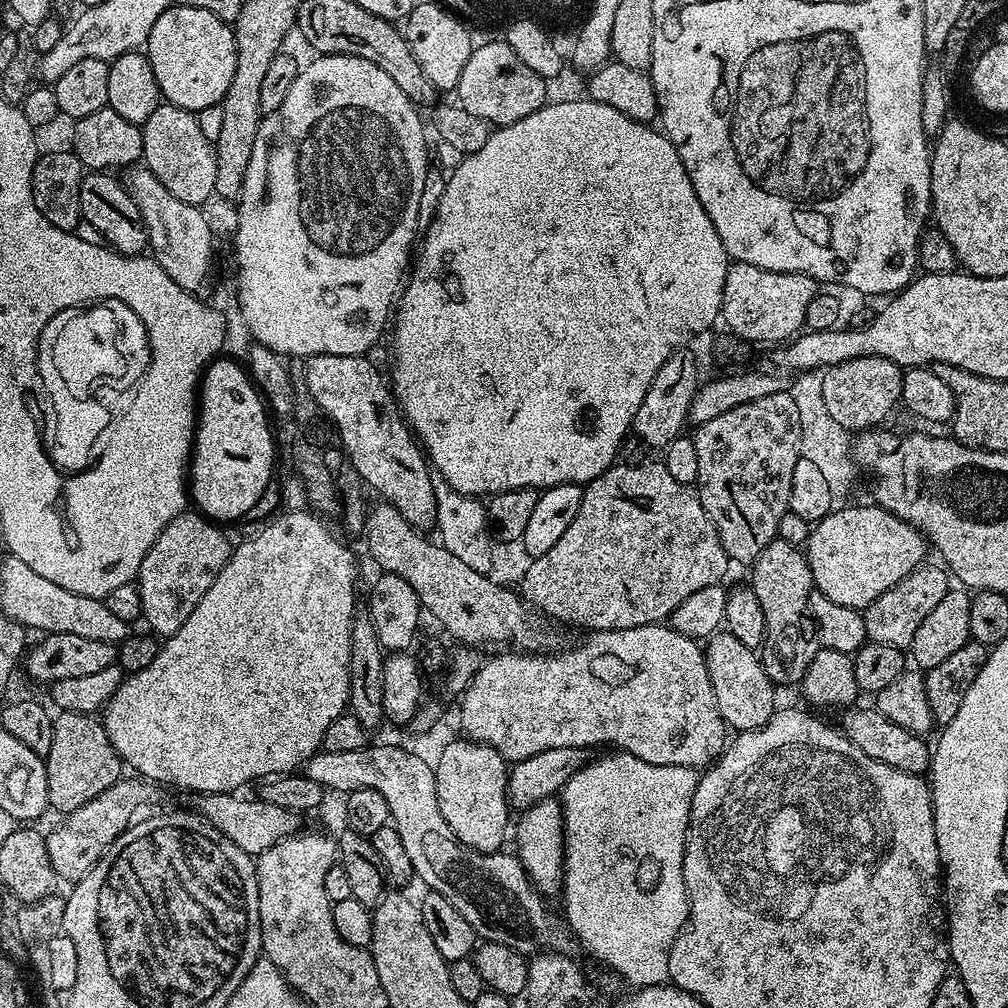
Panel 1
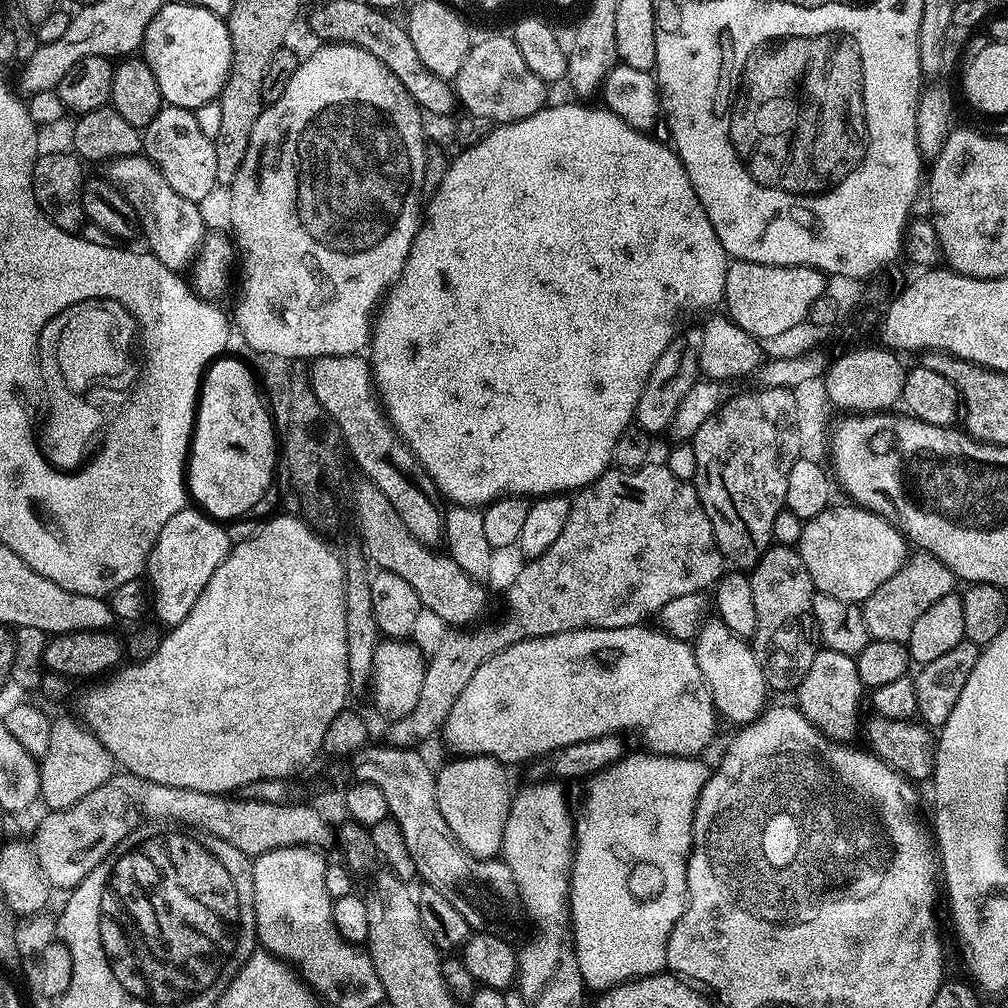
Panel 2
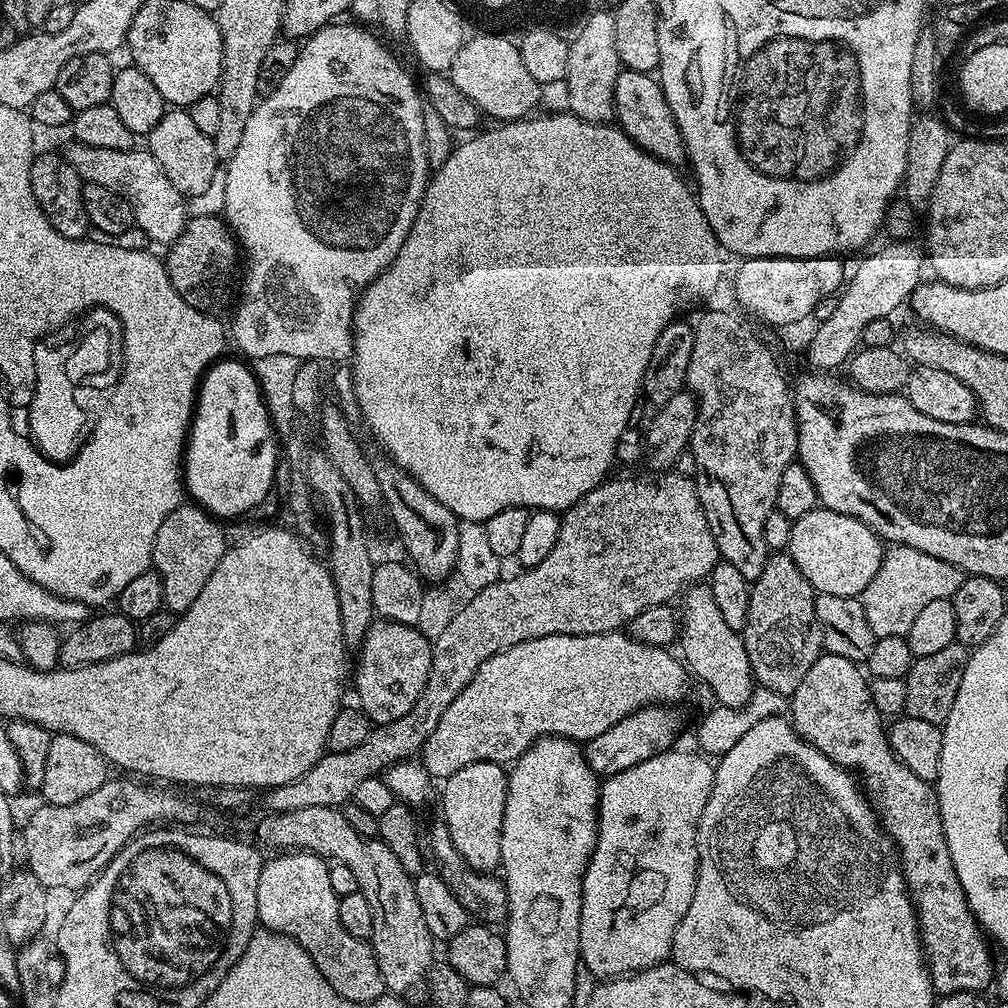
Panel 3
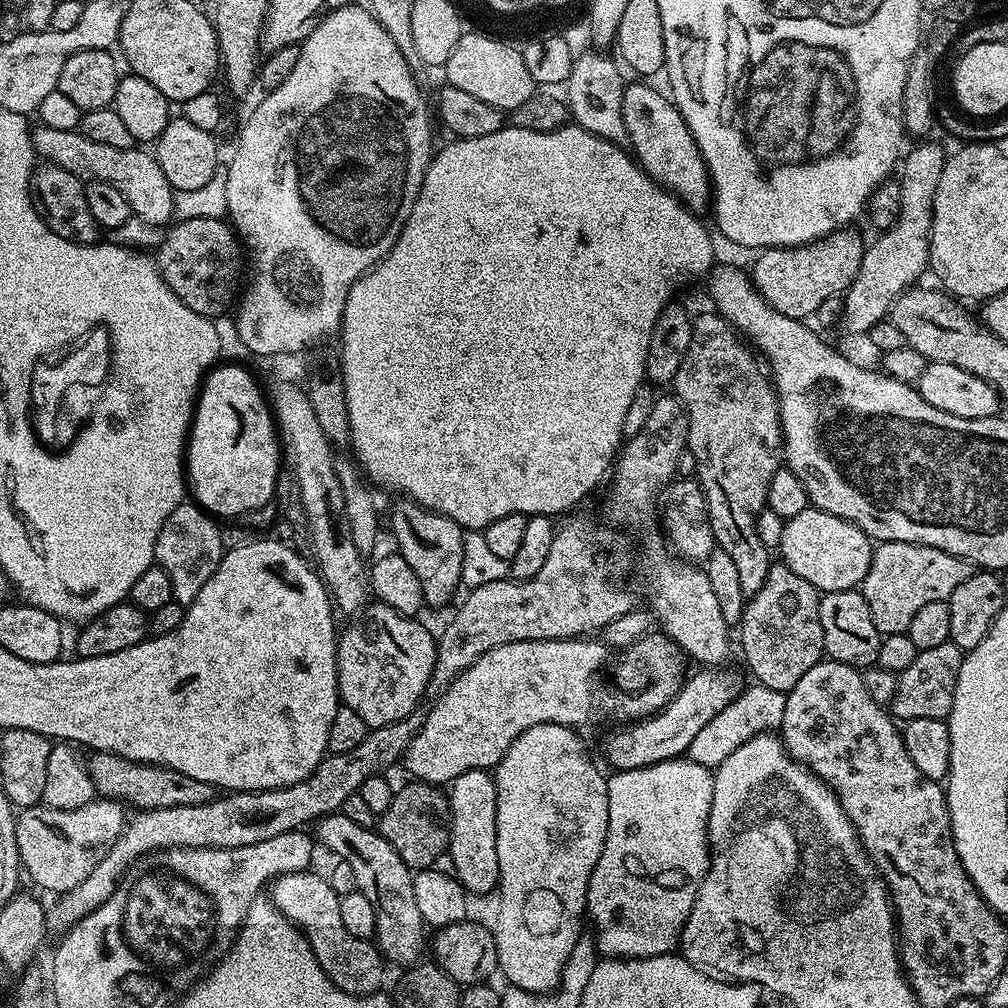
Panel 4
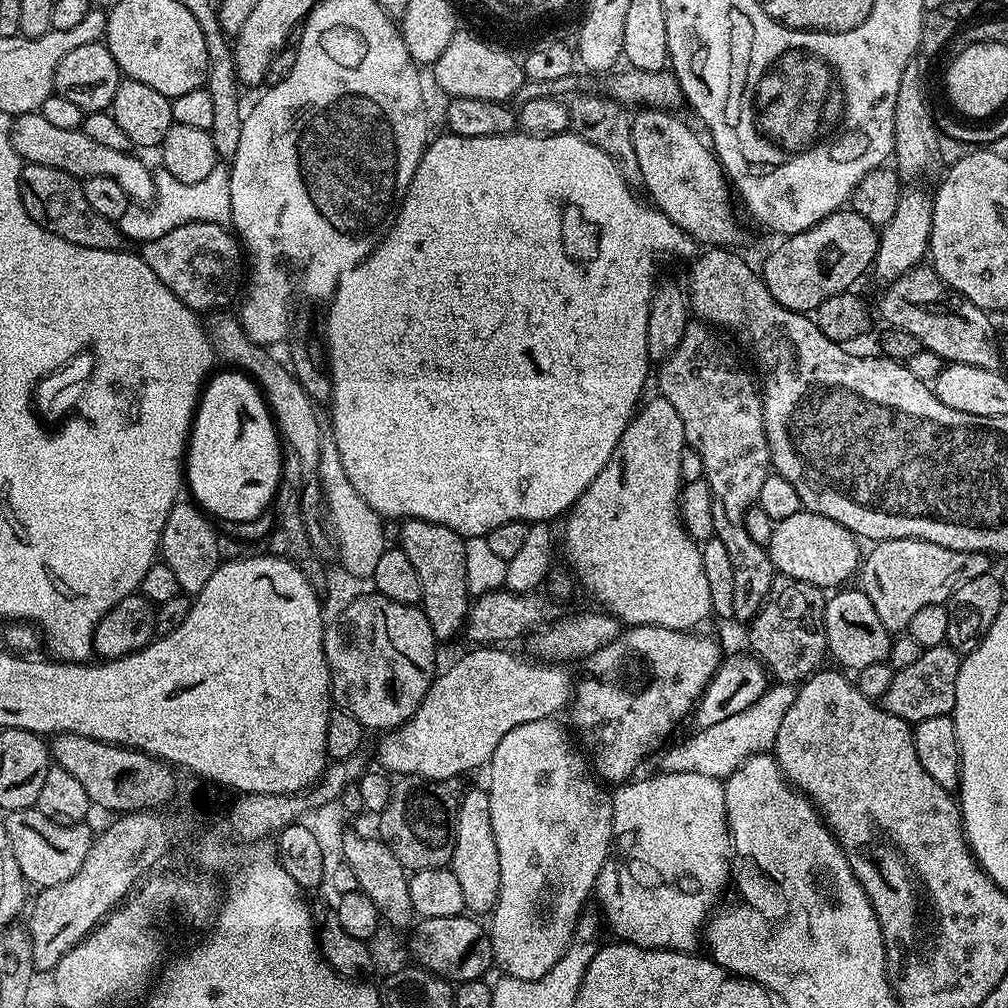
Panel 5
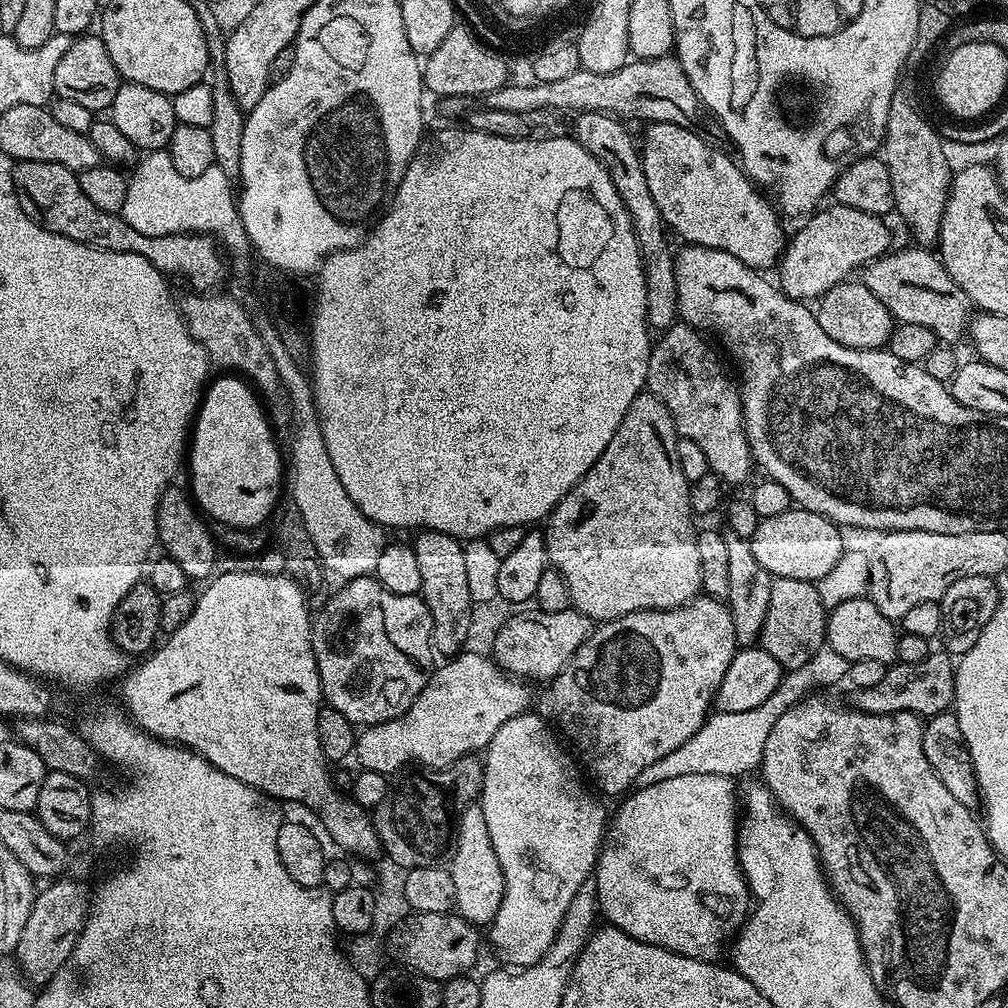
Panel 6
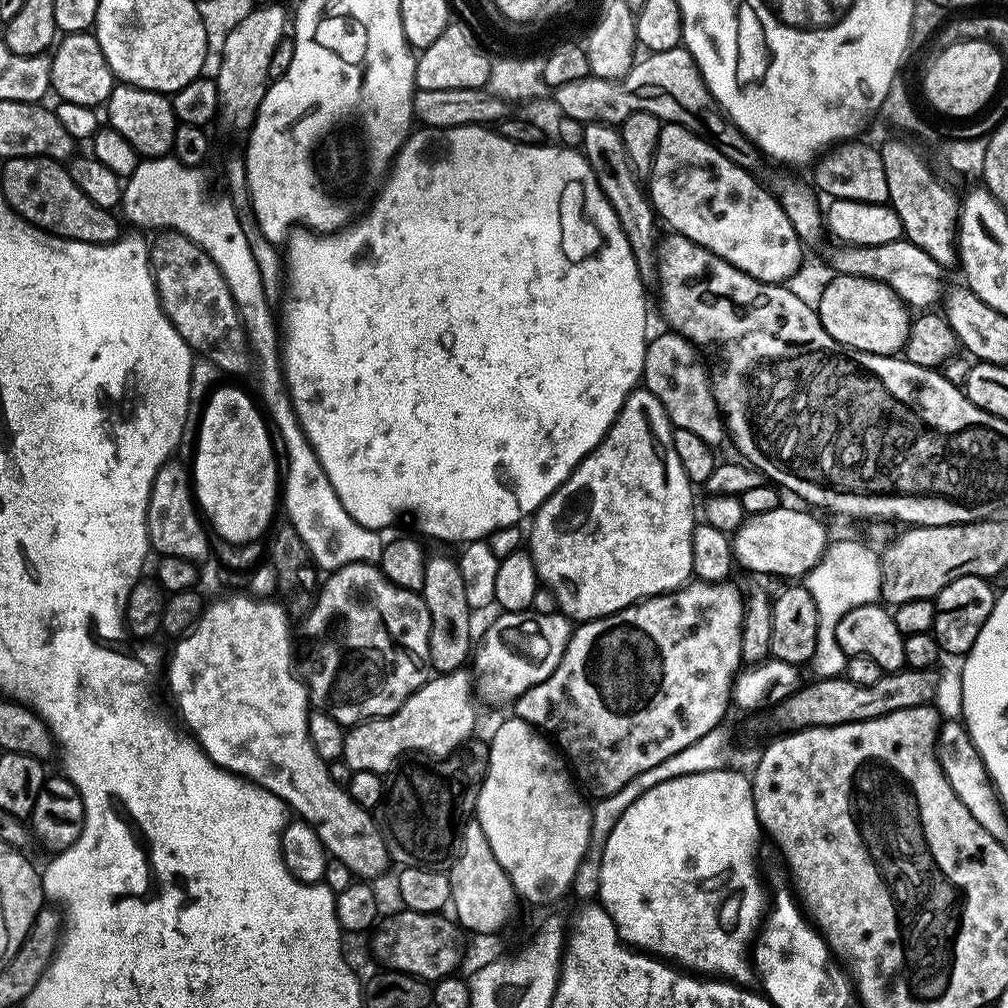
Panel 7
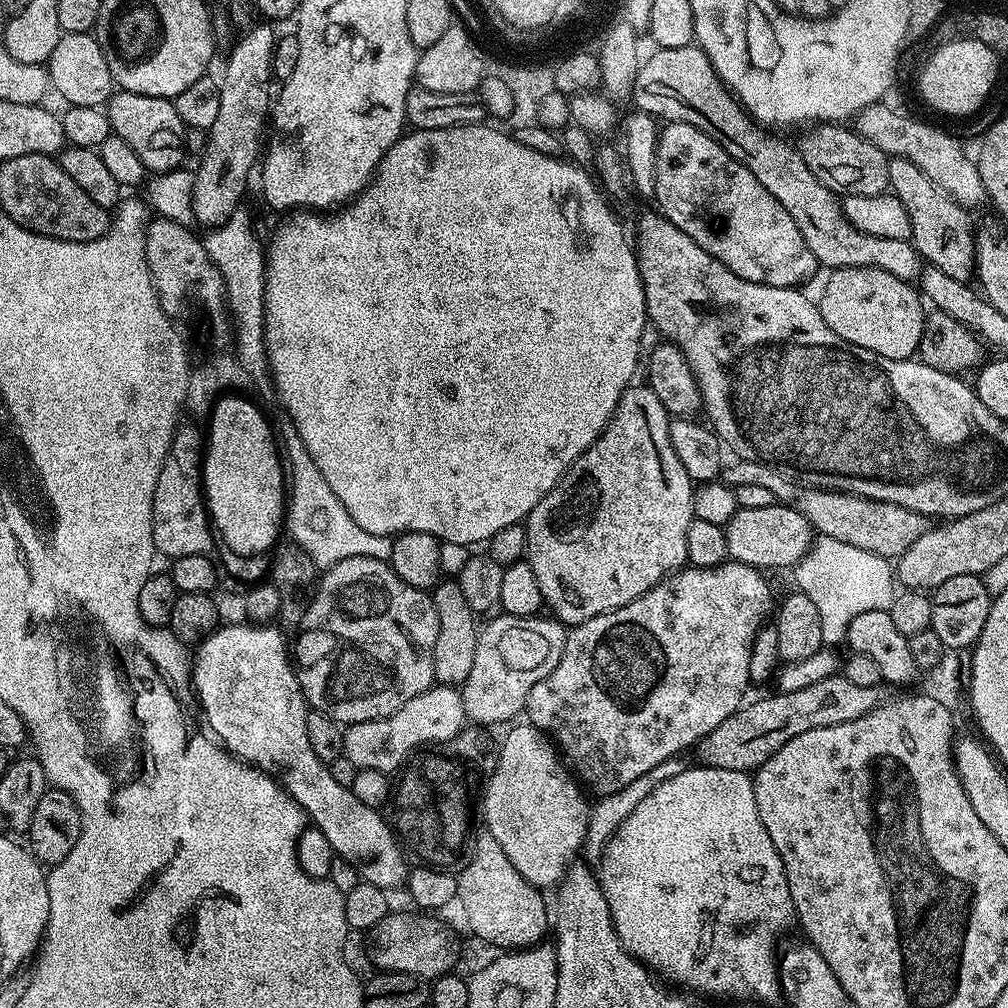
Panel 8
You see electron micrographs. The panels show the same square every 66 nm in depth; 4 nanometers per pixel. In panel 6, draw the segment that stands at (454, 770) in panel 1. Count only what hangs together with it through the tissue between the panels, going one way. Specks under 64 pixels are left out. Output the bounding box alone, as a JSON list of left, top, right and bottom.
[450,803,504,925]

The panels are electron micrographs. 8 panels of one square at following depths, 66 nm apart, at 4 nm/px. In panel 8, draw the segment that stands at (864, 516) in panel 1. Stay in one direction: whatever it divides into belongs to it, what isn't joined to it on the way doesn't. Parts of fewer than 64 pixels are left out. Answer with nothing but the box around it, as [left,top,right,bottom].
[724,502,814,569]

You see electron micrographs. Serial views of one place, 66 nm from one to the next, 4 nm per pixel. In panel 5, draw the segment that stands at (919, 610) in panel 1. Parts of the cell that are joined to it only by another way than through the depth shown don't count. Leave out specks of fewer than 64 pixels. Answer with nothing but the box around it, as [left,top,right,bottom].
[858,538,989,634]

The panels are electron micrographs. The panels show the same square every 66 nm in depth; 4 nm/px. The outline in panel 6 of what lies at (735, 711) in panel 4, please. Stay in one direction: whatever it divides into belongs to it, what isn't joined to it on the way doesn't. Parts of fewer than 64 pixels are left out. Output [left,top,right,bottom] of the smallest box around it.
[635,648,849,787]

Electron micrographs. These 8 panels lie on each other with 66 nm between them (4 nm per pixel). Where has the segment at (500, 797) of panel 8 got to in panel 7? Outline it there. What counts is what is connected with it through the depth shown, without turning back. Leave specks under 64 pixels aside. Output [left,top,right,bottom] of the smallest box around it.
[474,718,593,904]

